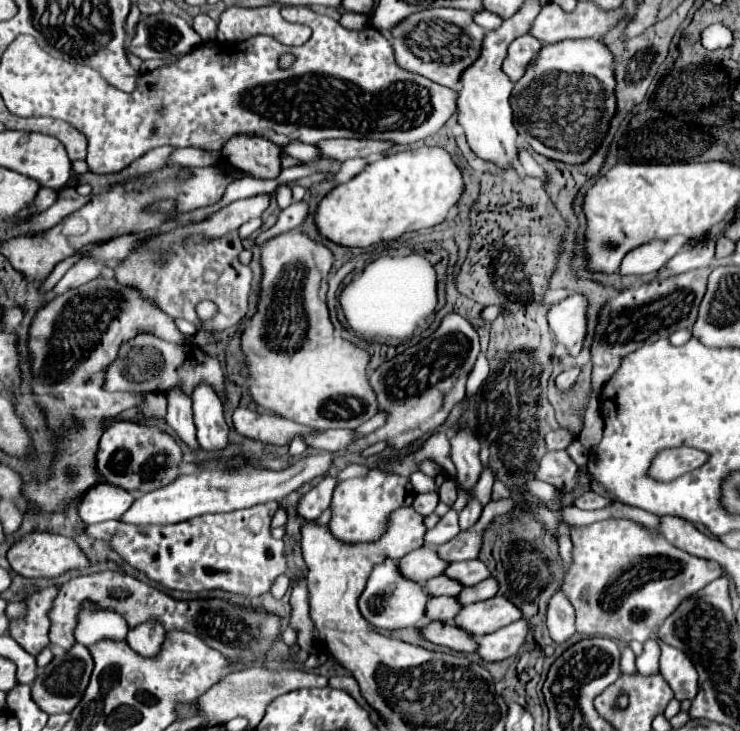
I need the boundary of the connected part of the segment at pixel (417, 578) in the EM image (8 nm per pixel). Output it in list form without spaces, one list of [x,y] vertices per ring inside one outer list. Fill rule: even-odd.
[[[422,546],[418,550],[412,550],[406,554],[406,558],[398,560],[398,568],[402,570],[404,578],[410,578],[412,582],[426,582],[438,574],[444,572],[448,562],[438,558],[436,548],[432,546]]]

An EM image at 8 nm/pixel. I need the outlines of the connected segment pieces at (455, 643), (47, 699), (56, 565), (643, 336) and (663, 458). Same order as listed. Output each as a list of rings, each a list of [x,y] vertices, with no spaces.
[[[430,622],[424,628],[420,628],[420,634],[424,640],[436,644],[436,646],[444,646],[450,648],[454,652],[462,652],[462,654],[470,654],[476,650],[476,640],[462,632],[460,628],[456,628],[454,624],[442,624],[442,622]]]
[[[74,644],[70,652],[66,652],[62,656],[54,656],[54,660],[38,672],[38,678],[32,684],[32,700],[46,714],[72,712],[74,706],[82,700],[82,694],[88,686],[92,668],[94,668],[94,660],[90,656],[90,650],[82,644]]]
[[[28,532],[26,536],[18,538],[8,554],[6,554],[10,566],[14,572],[26,576],[26,578],[36,578],[36,576],[44,576],[44,578],[54,578],[70,568],[88,568],[90,560],[82,554],[82,550],[78,548],[78,544],[68,538],[68,536],[60,536],[60,534],[52,534],[52,532]]]
[[[696,268],[686,274],[678,274],[674,278],[654,278],[648,284],[638,288],[626,288],[618,296],[606,300],[598,314],[598,324],[594,328],[590,356],[592,356],[592,388],[596,392],[602,390],[604,382],[618,370],[622,358],[646,342],[656,342],[660,338],[668,338],[672,332],[686,328],[692,330],[698,306],[706,292],[706,282],[710,276],[710,268]]]
[[[672,448],[660,452],[652,466],[650,466],[650,476],[660,480],[660,482],[670,482],[678,478],[680,474],[686,474],[690,470],[700,468],[708,460],[708,454],[696,448]]]

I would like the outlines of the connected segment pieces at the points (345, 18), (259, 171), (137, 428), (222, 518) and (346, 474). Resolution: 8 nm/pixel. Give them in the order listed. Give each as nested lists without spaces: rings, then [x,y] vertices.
[[[344,12],[340,18],[340,24],[346,30],[368,30],[372,28],[372,18],[366,18],[364,14],[354,14],[354,12]]]
[[[240,134],[222,146],[222,156],[236,168],[250,172],[254,178],[278,178],[282,170],[280,152],[280,146],[274,146],[256,134]]]
[[[114,422],[100,438],[96,466],[106,482],[120,486],[134,494],[146,494],[162,488],[178,478],[178,464],[182,460],[180,446],[158,428],[146,428],[132,422]]]
[[[266,502],[246,510],[234,510],[228,514],[204,514],[168,526],[132,526],[132,524],[122,524],[118,520],[108,520],[88,526],[86,534],[94,540],[110,542],[110,546],[132,568],[144,572],[150,580],[162,584],[164,588],[180,592],[200,592],[200,590],[220,588],[244,596],[258,596],[268,592],[272,588],[274,578],[288,570],[286,544],[284,540],[274,540],[270,534],[270,520],[276,510],[278,502]]]
[[[350,464],[346,466],[340,474],[338,474],[338,480],[346,480],[346,478],[354,478],[354,476],[366,476],[366,466],[360,466],[360,464]]]

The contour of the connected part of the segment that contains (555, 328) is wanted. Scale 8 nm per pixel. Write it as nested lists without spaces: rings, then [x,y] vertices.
[[[570,294],[550,306],[548,324],[556,342],[564,344],[570,356],[578,356],[586,336],[586,298]]]

